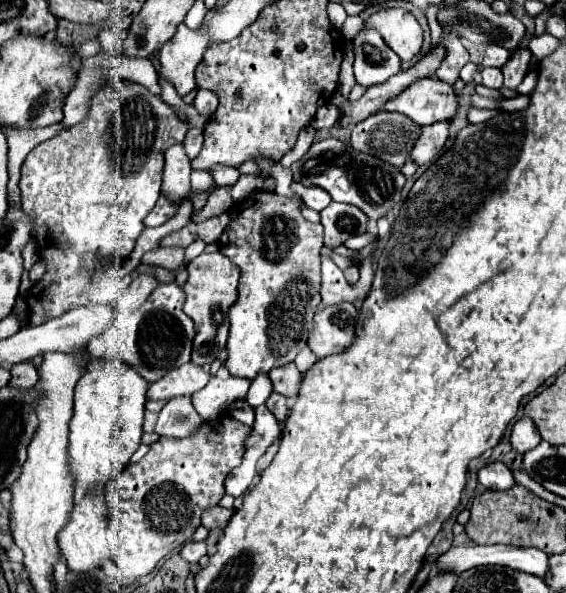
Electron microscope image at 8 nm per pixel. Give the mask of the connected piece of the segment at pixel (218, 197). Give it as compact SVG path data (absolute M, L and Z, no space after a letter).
M217 187L217 189L209 195L209 201L207 201L207 205L199 211L199 215L193 213L191 219L193 219L193 221L205 221L205 219L209 219L209 217L215 217L215 215L225 213L227 209L231 209L231 207L233 207L233 199L231 199L231 193L229 193L229 191L231 191L231 189L227 189L227 187Z

